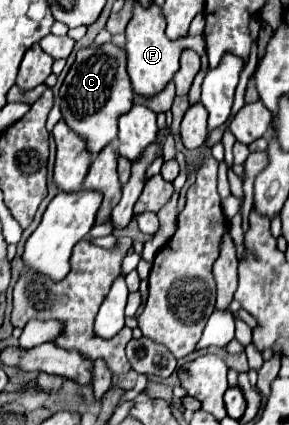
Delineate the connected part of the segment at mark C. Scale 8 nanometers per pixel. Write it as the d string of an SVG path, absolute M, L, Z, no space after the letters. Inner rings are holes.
M115 44L89 46L77 52L77 58L61 86L61 114L67 126L75 130L85 142L87 150L95 156L107 144L115 140L117 134L117 116L131 110L133 106L133 88L125 70L125 50Z

